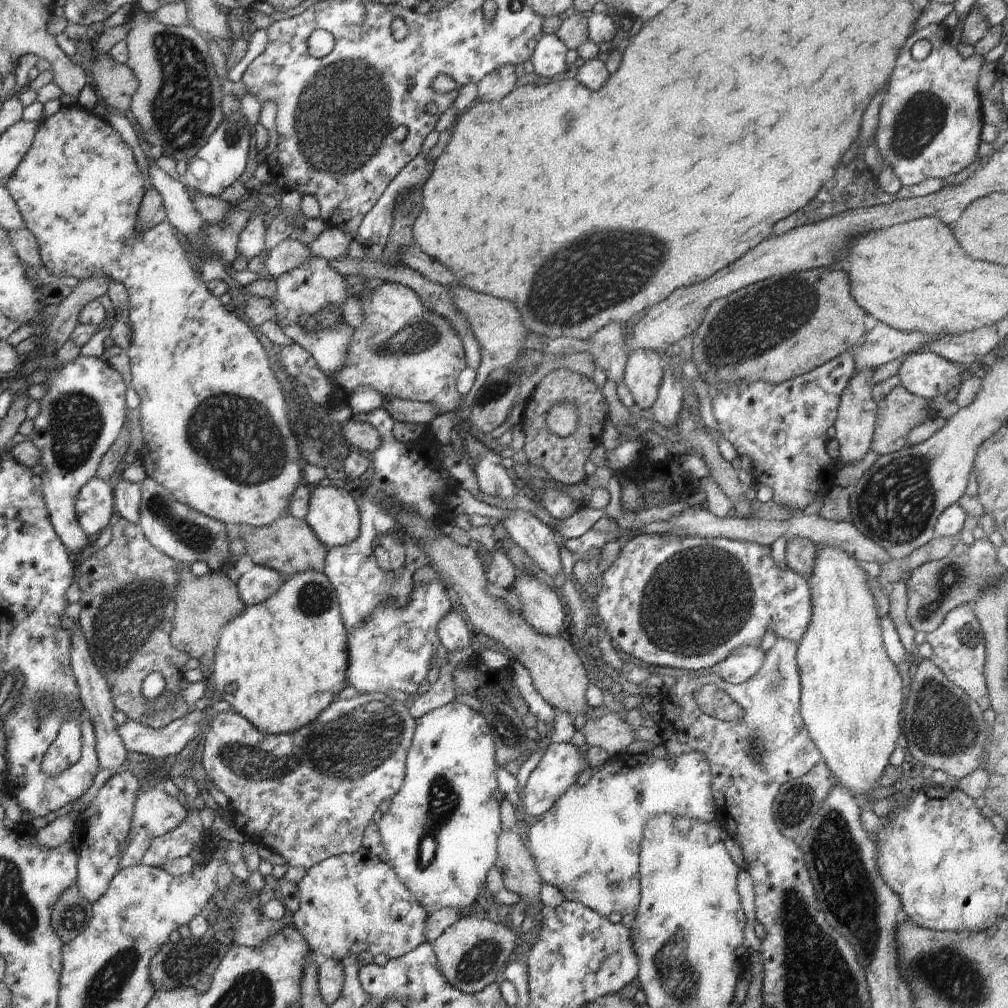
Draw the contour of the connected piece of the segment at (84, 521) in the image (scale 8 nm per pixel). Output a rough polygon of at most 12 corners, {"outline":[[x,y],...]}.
{"outline":[[94,476],[76,496],[88,536],[110,522],[113,484]]}

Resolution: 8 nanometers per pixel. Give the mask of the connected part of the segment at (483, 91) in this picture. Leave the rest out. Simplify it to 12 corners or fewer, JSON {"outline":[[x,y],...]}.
{"outline":[[514,64],[480,79],[478,100],[500,102],[516,88]]}

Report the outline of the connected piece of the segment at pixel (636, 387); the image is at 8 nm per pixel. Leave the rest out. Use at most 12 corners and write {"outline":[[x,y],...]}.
{"outline":[[629,353],[623,380],[640,408],[656,402],[663,354]]}

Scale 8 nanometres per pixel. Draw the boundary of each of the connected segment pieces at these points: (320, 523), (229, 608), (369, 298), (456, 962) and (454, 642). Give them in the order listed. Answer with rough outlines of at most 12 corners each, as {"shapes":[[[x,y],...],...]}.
{"shapes":[[[312,487],[305,521],[327,549],[360,534],[355,493]],[[178,563],[172,646],[210,672],[248,606],[227,574]],[[378,281],[362,300],[344,368],[347,402],[461,402],[467,362],[453,326],[406,285]],[[465,916],[430,942],[466,994],[499,982],[518,943],[511,928]],[[459,609],[438,622],[443,653],[468,648],[473,634]]]}

